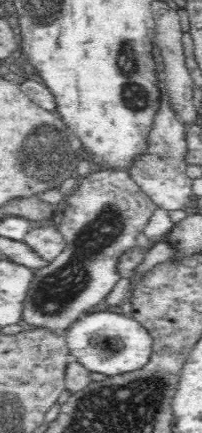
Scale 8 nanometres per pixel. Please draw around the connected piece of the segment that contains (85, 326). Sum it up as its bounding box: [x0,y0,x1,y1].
[62,310,152,376]

